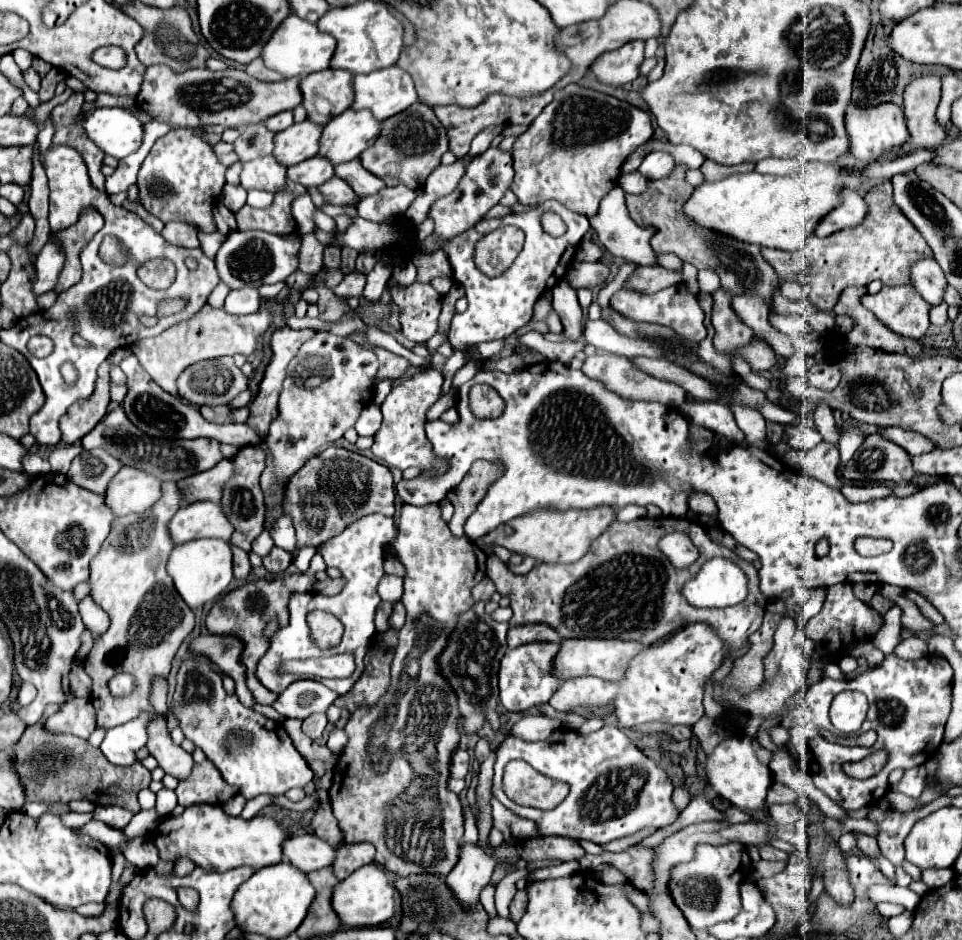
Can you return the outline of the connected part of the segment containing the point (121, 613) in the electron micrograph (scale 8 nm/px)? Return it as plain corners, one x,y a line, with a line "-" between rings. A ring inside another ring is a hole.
166,481
162,485
160,501
144,515
124,515
114,519
112,531
104,541
100,553
90,563
92,599
108,613
110,629
94,643
84,665
94,681
92,705
96,710
96,723
100,729
112,729
136,719
140,713
148,713
152,719
148,723
148,751
164,769
164,773
186,779
192,771
192,755
170,739
166,717
160,717
150,703
152,679
168,677
172,669
172,659
178,647
194,629
194,613
178,595
168,571
166,561
174,549
174,541
168,533
168,523
172,515
180,509
182,491
176,483
-
116,673
130,673
136,679
136,691
130,697
114,699
108,691
108,681

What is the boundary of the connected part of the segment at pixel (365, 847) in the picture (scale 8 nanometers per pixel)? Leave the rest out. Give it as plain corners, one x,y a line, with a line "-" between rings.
356,843
356,845
342,845
336,849
336,861
334,861
334,875
342,881
348,875
352,875
358,867
368,865
374,861
374,845
372,843

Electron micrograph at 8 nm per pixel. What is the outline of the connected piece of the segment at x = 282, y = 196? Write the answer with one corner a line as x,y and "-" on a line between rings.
286,179
286,187
274,195
274,203
266,209
252,209
244,205
236,213
238,229
260,229
276,235
292,235
296,231
296,221
292,217
292,201
298,195
304,195
306,187

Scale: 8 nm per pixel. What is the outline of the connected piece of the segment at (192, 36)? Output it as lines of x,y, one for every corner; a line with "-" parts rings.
134,1
130,5
124,5
122,9
126,11
126,15
136,19
144,27
144,37
142,37
142,43
136,45
136,55
146,67
168,65
172,71
178,71
178,73
186,71
186,67
206,67
210,59
210,51
206,49
202,39
194,33
190,15
182,7
176,5
174,9
164,11
164,9
148,7
144,3

